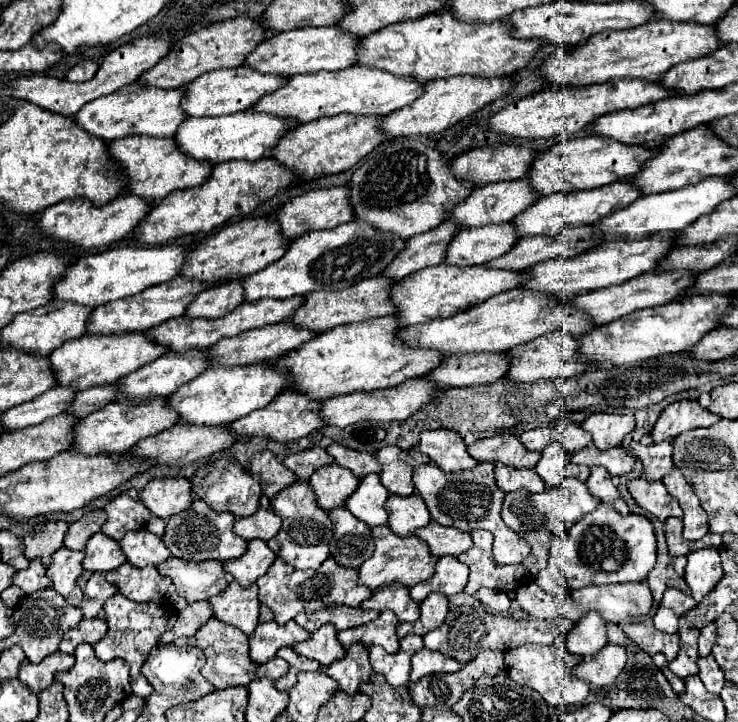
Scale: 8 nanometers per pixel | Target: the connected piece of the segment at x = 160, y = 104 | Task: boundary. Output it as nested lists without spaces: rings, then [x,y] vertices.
[[[129,84],[109,96],[87,102],[75,116],[75,124],[83,128],[87,134],[97,136],[103,142],[111,142],[115,138],[125,136],[153,136],[153,138],[169,138],[175,134],[177,126],[183,122],[185,114],[179,108],[181,90],[159,90],[159,88],[143,88],[139,84]]]

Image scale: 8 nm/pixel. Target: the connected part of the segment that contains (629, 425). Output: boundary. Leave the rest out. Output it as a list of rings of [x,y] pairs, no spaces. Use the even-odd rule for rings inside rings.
[[[591,414],[583,422],[583,430],[593,436],[599,450],[609,450],[621,446],[623,438],[635,428],[633,416],[623,414]]]

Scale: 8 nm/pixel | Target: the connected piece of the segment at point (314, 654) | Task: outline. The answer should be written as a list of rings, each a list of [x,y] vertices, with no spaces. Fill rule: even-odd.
[[[333,624],[321,626],[315,634],[311,634],[309,640],[293,646],[293,650],[301,656],[317,660],[321,666],[329,666],[335,660],[341,660],[345,656],[345,648],[337,640],[337,630]]]

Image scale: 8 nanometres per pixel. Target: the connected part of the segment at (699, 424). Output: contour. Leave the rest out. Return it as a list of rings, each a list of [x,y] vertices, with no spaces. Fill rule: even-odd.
[[[695,400],[673,402],[657,418],[657,422],[651,430],[651,438],[653,438],[653,442],[673,440],[673,438],[677,438],[679,434],[683,434],[687,430],[709,428],[717,420],[719,420],[719,416],[715,416],[709,410],[701,408],[699,402],[695,402]]]

